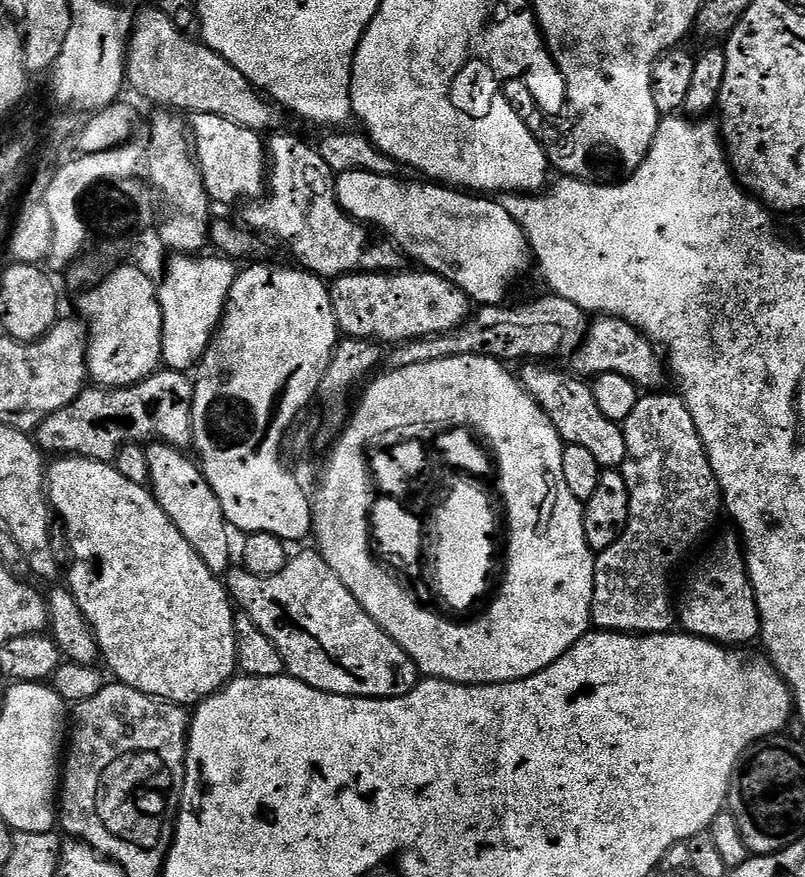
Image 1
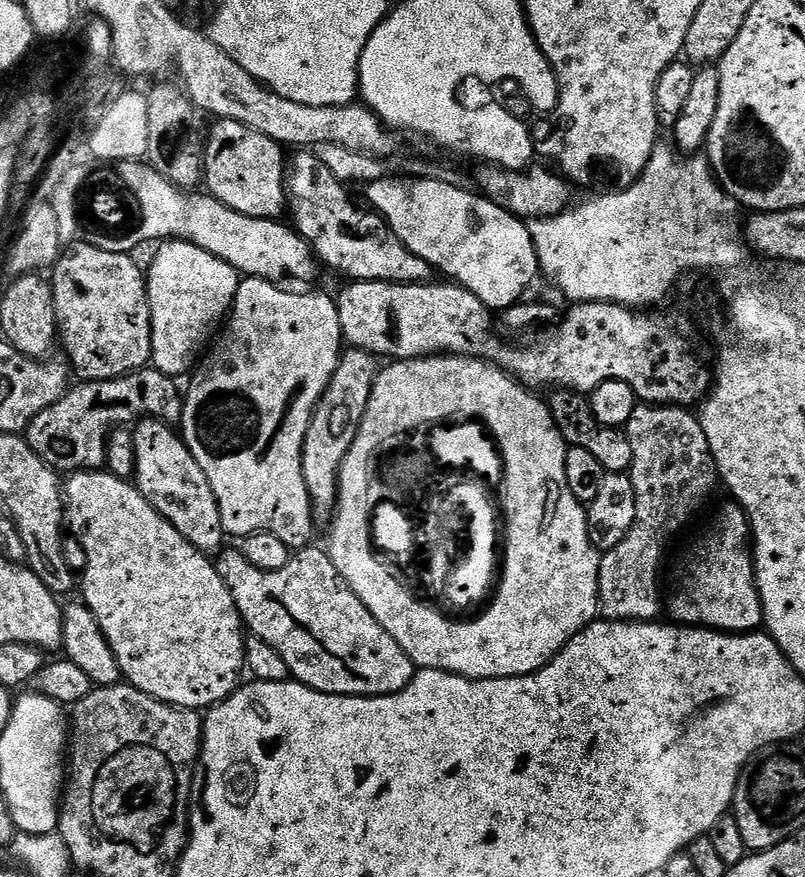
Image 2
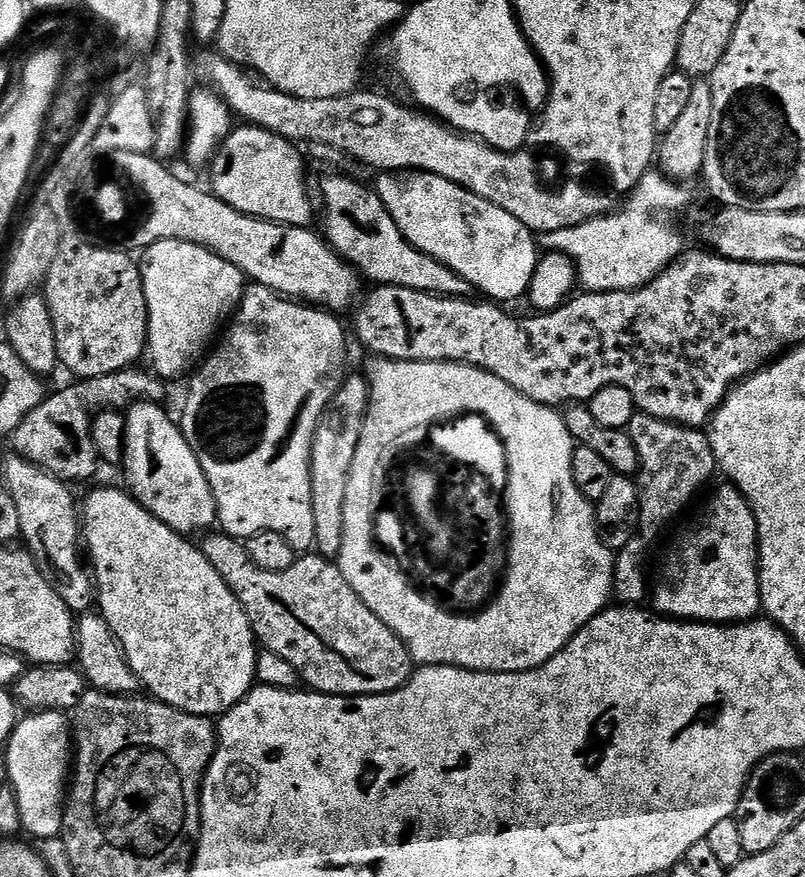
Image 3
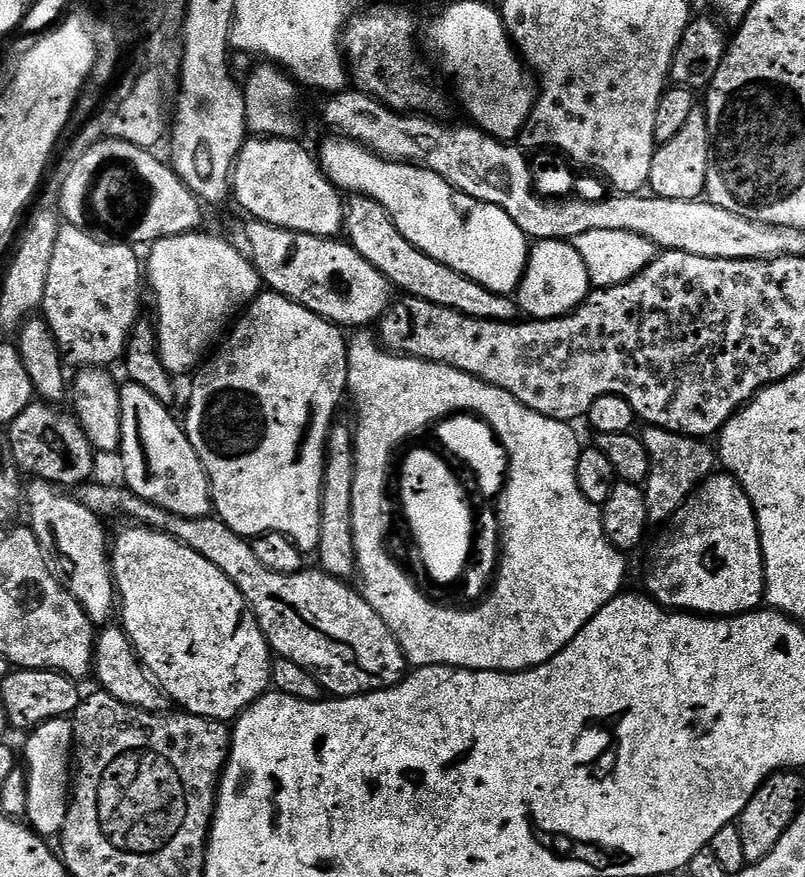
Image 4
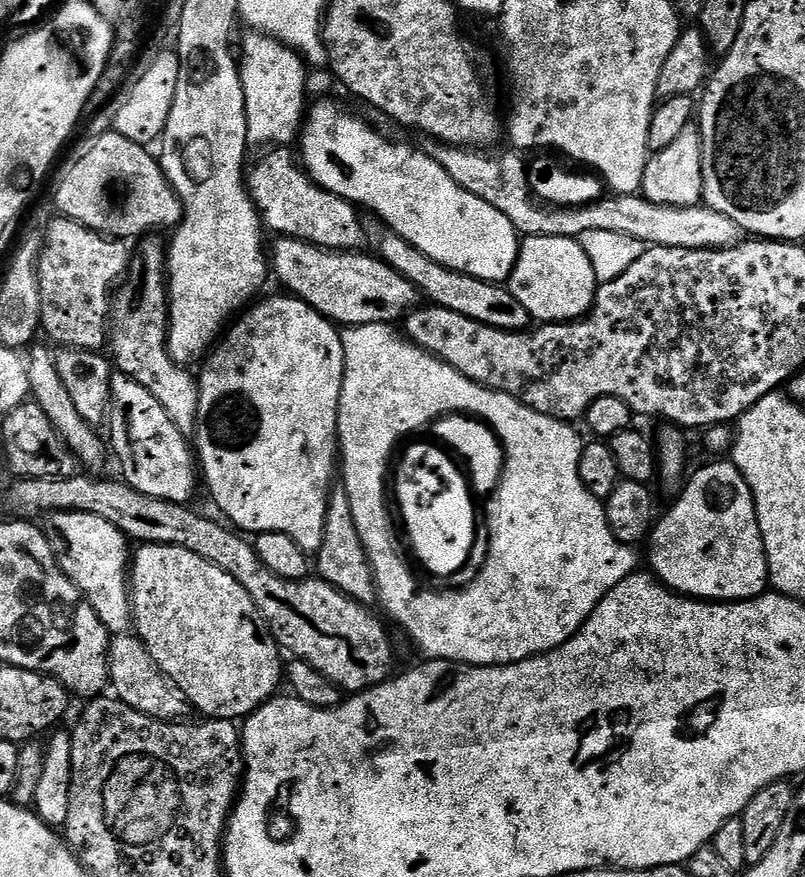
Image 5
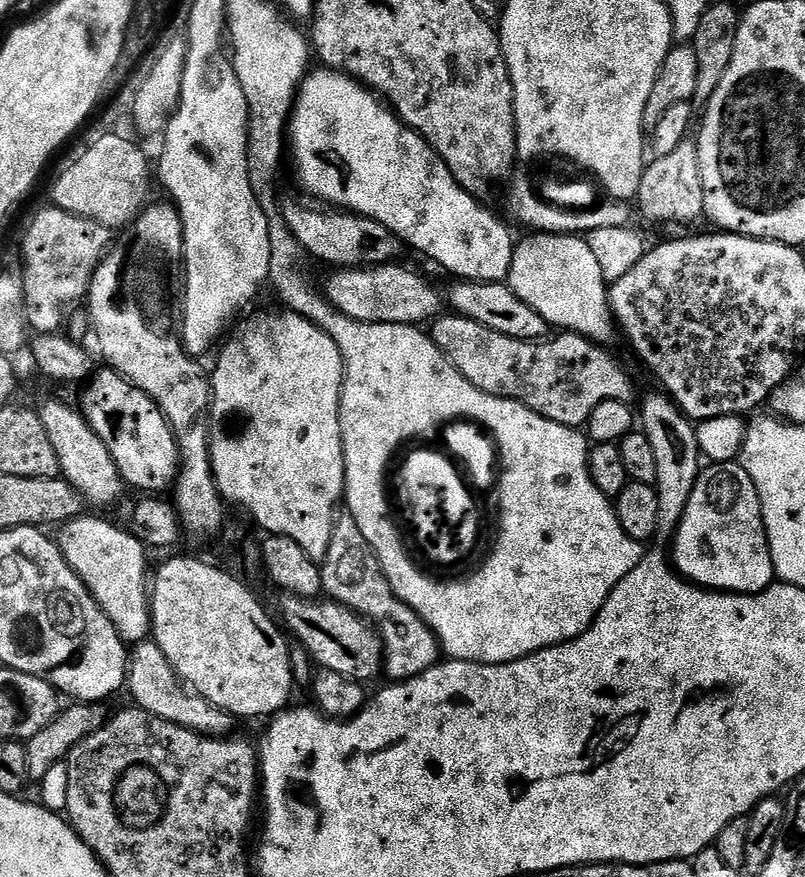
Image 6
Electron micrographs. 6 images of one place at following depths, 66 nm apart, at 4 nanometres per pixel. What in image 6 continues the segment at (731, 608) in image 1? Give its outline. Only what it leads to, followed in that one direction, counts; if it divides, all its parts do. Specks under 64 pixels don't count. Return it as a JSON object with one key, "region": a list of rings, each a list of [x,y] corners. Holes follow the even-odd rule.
{"region":[[[709,463],[707,467],[701,471],[699,478],[694,482],[694,490],[690,494],[690,502],[686,502],[686,510],[680,519],[680,525],[676,527],[674,533],[674,541],[676,545],[670,548],[670,560],[677,572],[684,577],[685,580],[699,584],[701,588],[715,590],[718,592],[765,592],[766,589],[776,580],[776,571],[774,570],[774,562],[770,554],[770,546],[768,545],[768,535],[766,534],[766,526],[762,518],[762,506],[759,504],[758,490],[755,489],[754,482],[751,481],[750,474],[746,472],[742,464],[733,463]]]}

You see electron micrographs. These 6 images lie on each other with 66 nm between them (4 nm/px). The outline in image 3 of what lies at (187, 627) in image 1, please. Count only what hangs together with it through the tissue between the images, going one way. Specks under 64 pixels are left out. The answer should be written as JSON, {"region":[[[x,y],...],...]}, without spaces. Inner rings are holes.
{"region":[[[96,488],[85,500],[82,500],[82,536],[86,541],[87,555],[88,552],[92,555],[90,568],[94,573],[94,596],[98,601],[99,615],[104,617],[110,630],[115,634],[116,641],[122,646],[124,657],[128,660],[128,665],[132,667],[132,673],[138,677],[145,689],[149,688],[147,691],[155,699],[195,716],[219,718],[234,706],[238,706],[238,702],[246,699],[257,683],[258,641],[250,626],[250,618],[246,614],[242,602],[238,602],[238,598],[230,590],[230,586],[226,586],[226,582],[222,582],[218,570],[214,570],[214,566],[210,566],[210,562],[204,557],[204,553],[200,551],[199,547],[195,543],[191,544],[193,541],[189,537],[181,536],[170,526],[163,524],[157,516],[151,516],[145,508],[140,507],[135,496],[127,491],[124,492],[119,492],[116,488]]]}

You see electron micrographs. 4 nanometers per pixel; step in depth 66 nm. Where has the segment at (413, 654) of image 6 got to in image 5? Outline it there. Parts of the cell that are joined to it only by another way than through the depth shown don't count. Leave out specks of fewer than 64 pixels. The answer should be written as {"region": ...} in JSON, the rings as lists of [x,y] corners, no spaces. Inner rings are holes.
{"region":[[[336,490],[328,497],[328,509],[326,510],[326,530],[322,538],[322,546],[314,556],[314,568],[318,571],[319,579],[325,580],[330,586],[334,586],[342,594],[349,596],[351,600],[357,600],[359,604],[372,606],[377,603],[376,575],[372,573],[372,563],[368,560],[366,550],[362,546],[362,538],[358,538],[358,530],[354,526],[354,510],[350,510],[350,498],[347,491]]]}

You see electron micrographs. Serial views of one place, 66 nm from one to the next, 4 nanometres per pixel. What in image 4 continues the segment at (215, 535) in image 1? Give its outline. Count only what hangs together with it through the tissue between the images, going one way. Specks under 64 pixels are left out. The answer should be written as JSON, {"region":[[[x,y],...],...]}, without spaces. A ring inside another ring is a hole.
{"region":[[[131,382],[121,387],[120,401],[122,442],[118,459],[124,463],[123,483],[126,487],[176,516],[209,515],[213,511],[212,486],[194,446],[190,446],[183,423],[172,417],[169,405],[150,394],[150,390]]]}

